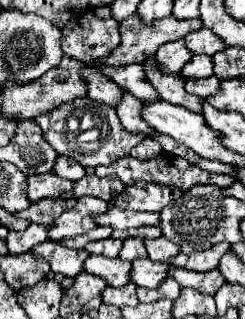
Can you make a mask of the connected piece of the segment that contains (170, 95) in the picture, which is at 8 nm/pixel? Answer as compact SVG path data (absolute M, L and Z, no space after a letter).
M152 56L144 62L146 68L146 76L150 80L150 84L156 88L158 96L170 104L180 104L184 108L188 108L190 112L202 114L202 98L188 94L184 90L184 82L180 80L178 74L164 74L156 68L156 64L152 64Z

